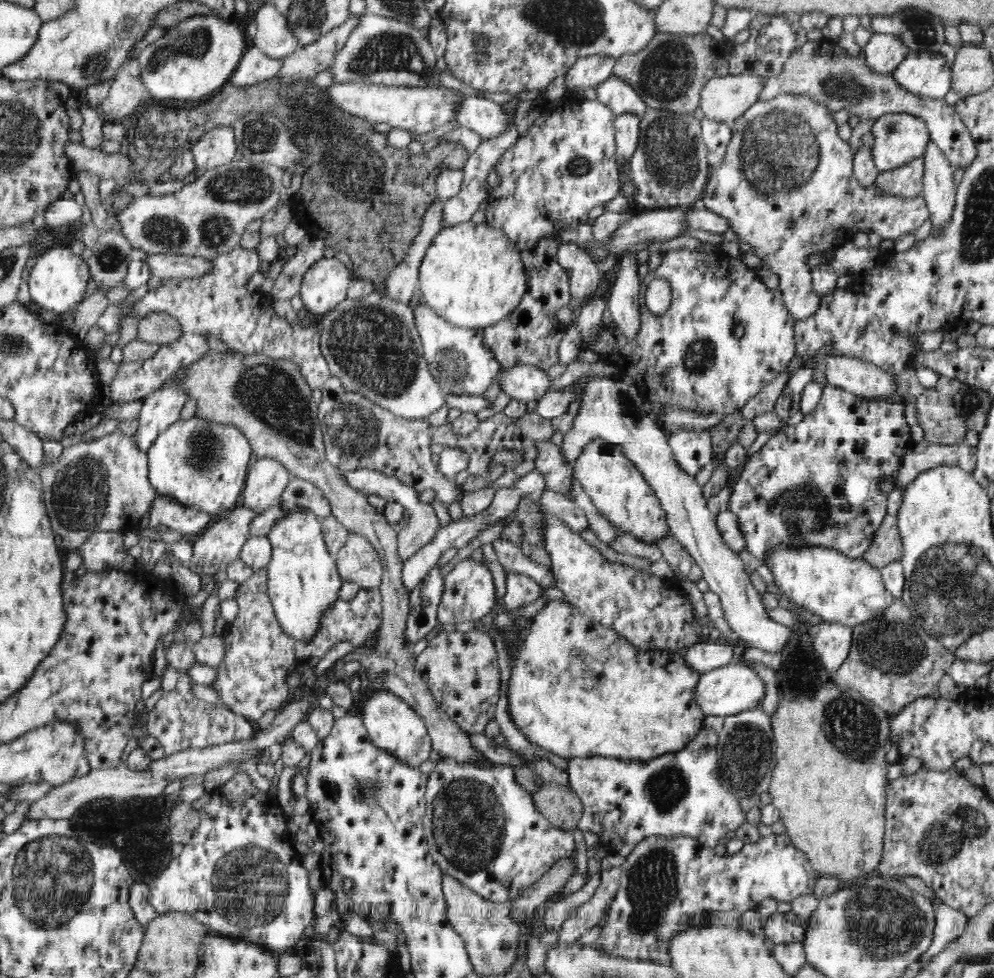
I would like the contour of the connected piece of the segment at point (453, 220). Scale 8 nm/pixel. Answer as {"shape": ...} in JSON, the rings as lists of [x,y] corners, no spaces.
{"shape":[[[515,125],[512,126],[506,134],[498,136],[498,138],[481,140],[478,148],[469,155],[466,159],[464,168],[462,168],[464,173],[464,184],[462,184],[460,194],[452,198],[450,201],[443,203],[442,218],[440,218],[440,220],[442,220],[442,222],[440,222],[440,230],[471,222],[472,216],[480,210],[480,204],[489,202],[491,194],[488,176],[492,174],[494,164],[500,162],[500,156],[504,156],[506,150],[510,150],[512,144],[516,144],[518,138],[519,133],[517,132]]]}

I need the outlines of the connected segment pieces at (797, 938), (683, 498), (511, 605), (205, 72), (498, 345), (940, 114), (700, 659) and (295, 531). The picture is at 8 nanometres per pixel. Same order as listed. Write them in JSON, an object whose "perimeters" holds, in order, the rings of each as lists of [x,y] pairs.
{"perimeters":[[[[792,912],[770,915],[763,927],[762,934],[777,946],[794,942],[804,945],[806,942],[806,928],[799,925],[799,923],[794,924],[792,920],[788,920],[792,916],[794,916]]],[[[583,376],[579,379],[579,382],[584,387],[580,409],[574,417],[574,428],[568,434],[564,434],[562,446],[560,446],[560,450],[566,455],[568,462],[574,465],[575,460],[582,454],[583,448],[592,440],[600,439],[608,444],[621,447],[623,455],[641,472],[646,483],[660,499],[662,508],[666,511],[666,519],[668,519],[670,525],[671,535],[680,544],[684,545],[684,548],[702,567],[703,578],[707,581],[709,590],[718,594],[724,620],[726,620],[726,624],[730,626],[732,632],[740,636],[745,647],[760,648],[761,652],[770,652],[770,654],[780,654],[782,650],[786,650],[790,640],[793,640],[796,636],[794,627],[778,624],[774,618],[770,618],[770,612],[768,612],[768,608],[762,600],[762,594],[754,588],[754,584],[750,581],[750,575],[745,570],[741,557],[738,553],[730,550],[729,546],[726,546],[720,531],[717,529],[716,514],[708,509],[707,499],[703,496],[702,488],[697,484],[695,476],[690,476],[688,472],[682,470],[674,458],[669,445],[669,433],[651,414],[642,391],[635,383],[627,384],[622,379],[612,379],[612,376]]],[[[505,572],[506,576],[506,594],[503,597],[504,612],[512,614],[518,612],[520,608],[526,608],[540,600],[546,594],[546,587],[529,577],[520,576],[518,573]]],[[[214,15],[192,16],[192,18],[186,18],[186,20],[177,22],[173,27],[168,28],[165,34],[156,40],[154,44],[145,48],[140,59],[141,81],[145,86],[145,90],[147,90],[150,93],[150,96],[155,99],[170,100],[170,98],[172,98],[172,100],[198,100],[198,98],[202,98],[203,96],[210,97],[218,93],[226,83],[230,82],[230,78],[234,74],[234,70],[236,70],[240,59],[244,56],[244,53],[247,51],[249,45],[250,43],[248,37],[246,36],[242,26],[237,21],[228,22]]],[[[542,236],[534,248],[520,252],[527,277],[525,295],[510,316],[483,329],[486,347],[500,361],[501,372],[524,365],[548,370],[550,366],[560,362],[558,346],[567,332],[568,325],[560,323],[555,313],[562,306],[570,304],[573,298],[569,287],[569,273],[559,262],[560,248],[559,238]]],[[[808,41],[800,50],[792,52],[784,70],[766,80],[760,99],[770,99],[784,93],[813,96],[824,101],[830,109],[846,109],[849,115],[862,117],[862,122],[874,120],[888,113],[910,113],[926,121],[931,140],[942,151],[953,168],[968,168],[978,156],[978,147],[972,133],[958,113],[956,105],[950,106],[944,97],[938,99],[906,92],[894,82],[891,73],[878,74],[870,70],[863,59],[863,49],[853,58],[837,43]]],[[[720,641],[696,642],[684,651],[686,661],[701,673],[730,664],[734,658],[734,644]]],[[[288,507],[286,516],[270,530],[272,558],[267,569],[267,593],[282,632],[308,644],[322,631],[326,614],[340,599],[342,577],[335,557],[328,552],[321,533],[321,518],[306,508]]]]}

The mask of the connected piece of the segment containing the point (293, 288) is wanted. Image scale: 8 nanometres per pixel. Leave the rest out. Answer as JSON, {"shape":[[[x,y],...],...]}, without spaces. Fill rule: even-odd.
{"shape":[[[307,235],[298,245],[294,256],[290,257],[282,267],[282,272],[275,280],[271,291],[272,299],[292,300],[298,296],[304,274],[324,257],[324,248],[327,245],[321,239]]]}

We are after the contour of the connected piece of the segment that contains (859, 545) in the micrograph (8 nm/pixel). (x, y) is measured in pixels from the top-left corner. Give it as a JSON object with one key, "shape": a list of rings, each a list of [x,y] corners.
{"shape":[[[826,381],[821,385],[821,400],[816,408],[804,415],[804,419],[792,427],[786,426],[778,434],[773,435],[763,447],[752,454],[750,461],[746,464],[741,472],[738,482],[730,490],[728,510],[737,516],[738,526],[744,537],[745,549],[754,558],[757,558],[761,564],[769,564],[775,551],[780,548],[790,548],[792,551],[802,550],[802,548],[824,548],[841,552],[850,560],[862,559],[870,550],[876,536],[876,531],[881,527],[888,512],[888,496],[886,491],[882,490],[882,483],[888,481],[890,485],[895,486],[898,481],[898,472],[902,468],[902,458],[915,446],[913,441],[911,427],[905,419],[905,405],[901,398],[894,400],[865,400]]]}

